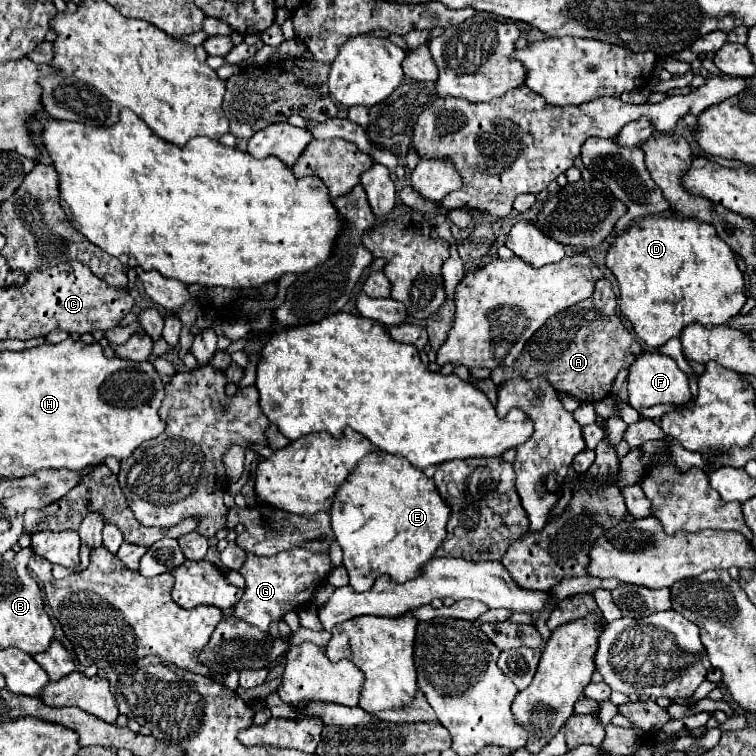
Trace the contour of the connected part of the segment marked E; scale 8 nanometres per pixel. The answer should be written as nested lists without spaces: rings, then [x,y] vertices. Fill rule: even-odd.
[[[375,453],[363,459],[349,475],[347,483],[335,493],[331,507],[331,527],[343,549],[343,567],[349,573],[349,585],[355,591],[369,591],[381,575],[387,575],[395,583],[405,583],[419,577],[423,573],[423,565],[433,559],[437,547],[447,537],[447,519],[447,503],[443,503],[433,479],[429,479],[421,469],[415,469],[411,463],[387,453]]]

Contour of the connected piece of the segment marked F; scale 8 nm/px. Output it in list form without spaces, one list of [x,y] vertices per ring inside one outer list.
[[[643,353],[635,359],[635,363],[629,367],[629,403],[633,409],[641,407],[653,407],[653,405],[685,405],[691,401],[689,391],[689,379],[687,375],[677,367],[677,363],[661,353]]]

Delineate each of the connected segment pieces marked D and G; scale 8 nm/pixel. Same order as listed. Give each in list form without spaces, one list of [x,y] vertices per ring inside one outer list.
[[[645,217],[637,219],[623,235],[611,243],[605,265],[611,269],[619,283],[619,309],[621,315],[633,325],[633,331],[649,347],[661,347],[673,337],[681,337],[681,331],[689,323],[701,325],[723,325],[739,313],[745,305],[745,277],[737,267],[735,253],[719,239],[715,227],[697,219],[677,217]]]
[[[295,547],[291,551],[283,551],[279,555],[261,557],[247,553],[239,573],[245,579],[245,595],[243,599],[233,607],[231,617],[245,621],[253,627],[259,627],[261,631],[269,631],[269,625],[273,621],[281,621],[289,609],[295,609],[307,601],[311,601],[315,589],[327,579],[327,575],[333,571],[333,563],[329,553],[319,551],[307,551],[303,547]]]

